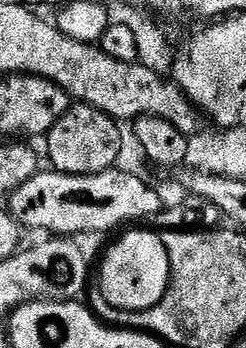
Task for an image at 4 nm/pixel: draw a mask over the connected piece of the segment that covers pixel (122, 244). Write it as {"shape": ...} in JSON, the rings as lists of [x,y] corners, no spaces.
{"shape":[[[158,231],[131,232],[123,236],[107,252],[103,260],[103,269],[99,272],[99,288],[103,291],[102,299],[113,308],[123,312],[144,312],[165,294],[171,281],[169,254],[163,245],[163,237]]]}

